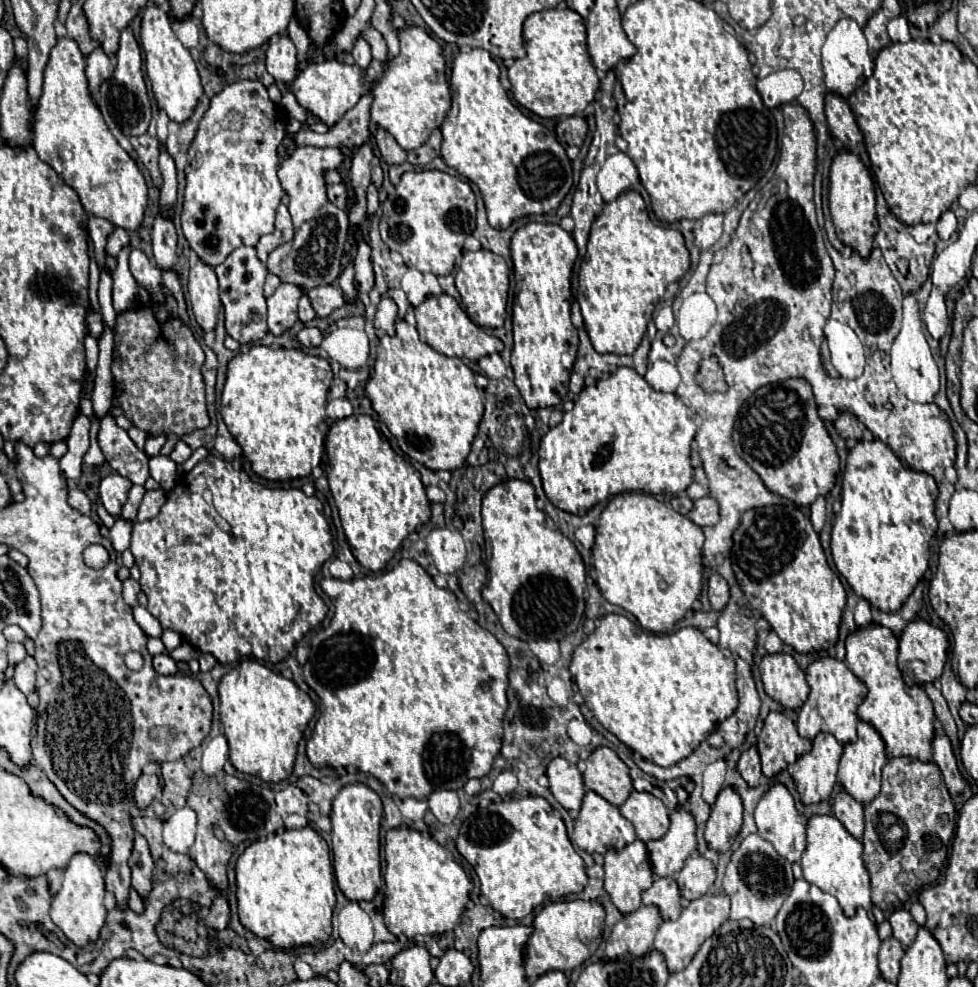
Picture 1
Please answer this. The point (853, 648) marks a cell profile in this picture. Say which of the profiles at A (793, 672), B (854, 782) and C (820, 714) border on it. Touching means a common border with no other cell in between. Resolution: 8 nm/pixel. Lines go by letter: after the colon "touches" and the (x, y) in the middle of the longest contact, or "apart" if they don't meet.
A: apart
B: touches (879, 734)
C: touches (861, 681)

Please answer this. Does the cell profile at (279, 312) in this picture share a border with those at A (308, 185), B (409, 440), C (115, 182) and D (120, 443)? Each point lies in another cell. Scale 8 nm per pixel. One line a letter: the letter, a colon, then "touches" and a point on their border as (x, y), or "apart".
A: touches (295, 285)
B: apart
C: apart
D: apart

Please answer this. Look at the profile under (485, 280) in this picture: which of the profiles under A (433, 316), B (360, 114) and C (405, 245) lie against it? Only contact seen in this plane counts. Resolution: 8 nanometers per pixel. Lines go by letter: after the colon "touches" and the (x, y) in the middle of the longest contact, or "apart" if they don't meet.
A: touches (471, 319)
B: apart
C: touches (459, 259)

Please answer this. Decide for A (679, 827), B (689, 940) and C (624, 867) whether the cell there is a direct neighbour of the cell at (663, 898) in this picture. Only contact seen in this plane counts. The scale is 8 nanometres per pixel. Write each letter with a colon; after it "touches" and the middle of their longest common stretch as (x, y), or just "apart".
A: touches (664, 875)
B: touches (675, 918)
C: touches (646, 889)

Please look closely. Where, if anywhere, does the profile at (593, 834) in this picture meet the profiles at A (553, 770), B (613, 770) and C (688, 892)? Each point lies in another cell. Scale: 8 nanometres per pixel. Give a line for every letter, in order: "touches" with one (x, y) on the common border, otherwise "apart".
A: touches (581, 802)
B: touches (602, 797)
C: apart

